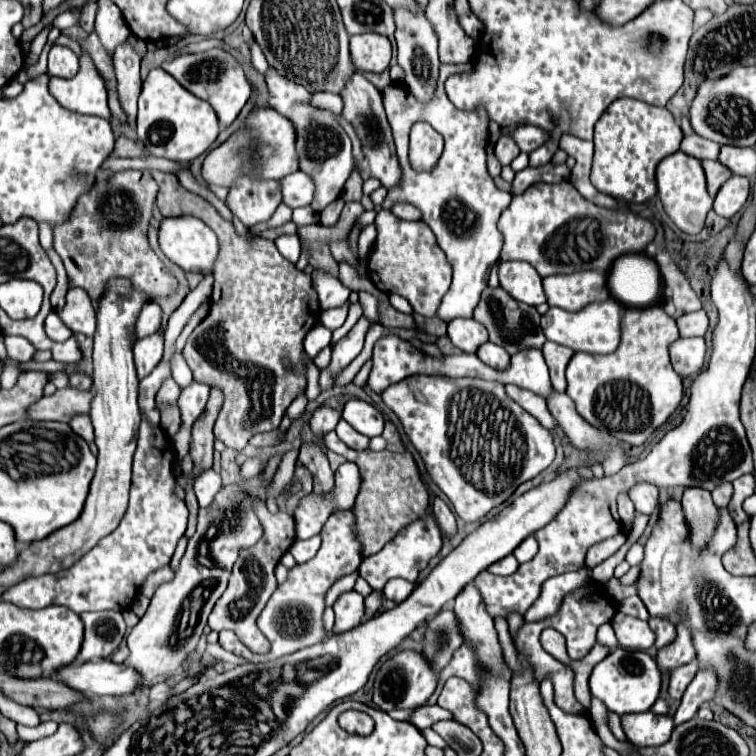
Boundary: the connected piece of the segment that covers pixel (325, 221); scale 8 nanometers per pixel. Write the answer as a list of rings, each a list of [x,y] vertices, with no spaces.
[[[342,198],[331,203],[320,213],[320,224],[323,226],[333,226],[335,225],[339,218],[341,211],[345,205]]]

